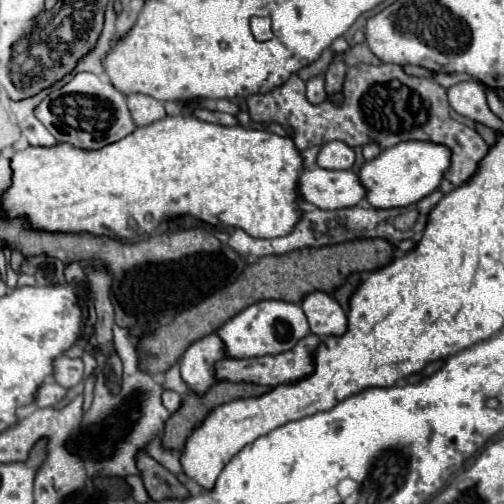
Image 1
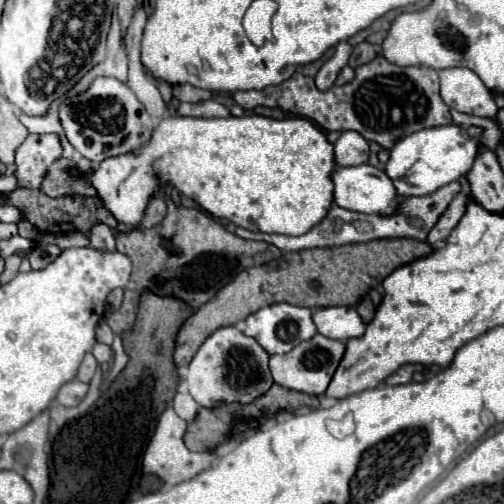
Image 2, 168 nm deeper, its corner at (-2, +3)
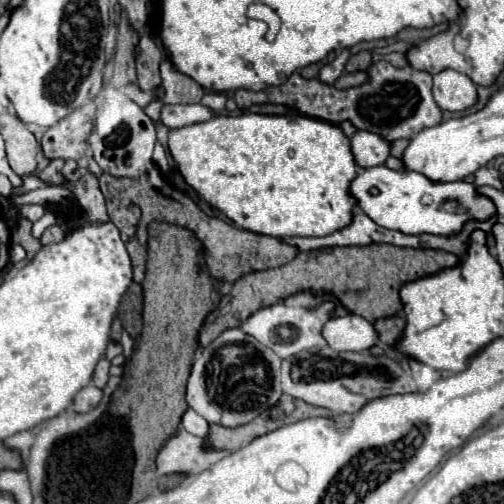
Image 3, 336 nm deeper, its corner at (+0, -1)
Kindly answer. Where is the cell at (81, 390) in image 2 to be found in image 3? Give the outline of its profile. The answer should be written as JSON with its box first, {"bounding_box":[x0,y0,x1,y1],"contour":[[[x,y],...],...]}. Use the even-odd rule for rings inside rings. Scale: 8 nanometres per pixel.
{"bounding_box":[73,384,103,412],"contour":[[[89,384],[77,392],[75,402],[73,402],[73,410],[75,412],[91,412],[101,402],[101,398],[103,398],[103,390]]]}

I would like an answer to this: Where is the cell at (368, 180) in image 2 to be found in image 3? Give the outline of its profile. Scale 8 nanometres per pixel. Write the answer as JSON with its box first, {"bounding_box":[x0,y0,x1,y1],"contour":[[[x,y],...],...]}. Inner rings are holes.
{"bounding_box":[351,166,497,236],"contour":[[[387,166],[365,168],[351,184],[351,194],[357,198],[359,208],[379,226],[397,230],[401,234],[435,234],[455,236],[461,232],[465,222],[485,222],[497,214],[491,198],[477,192],[471,182],[433,182],[413,170],[389,170]],[[371,188],[379,188],[379,194],[369,194]]]}

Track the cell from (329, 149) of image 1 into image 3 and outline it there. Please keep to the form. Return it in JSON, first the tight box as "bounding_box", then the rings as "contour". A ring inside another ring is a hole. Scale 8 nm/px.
{"bounding_box":[351,132,391,168],"contour":[[[357,132],[351,138],[351,148],[357,164],[361,168],[371,168],[385,164],[391,152],[391,142],[381,140],[381,136],[373,136],[373,132]]]}

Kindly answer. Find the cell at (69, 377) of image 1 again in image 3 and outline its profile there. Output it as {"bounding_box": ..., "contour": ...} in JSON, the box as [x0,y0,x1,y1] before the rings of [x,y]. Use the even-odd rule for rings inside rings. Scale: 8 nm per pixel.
{"bounding_box":[93,358,111,388],"contour":[[[105,358],[97,364],[95,374],[93,374],[93,384],[95,384],[97,388],[105,388],[105,384],[107,384],[107,380],[109,380],[109,368],[111,368],[111,362],[105,360]]]}

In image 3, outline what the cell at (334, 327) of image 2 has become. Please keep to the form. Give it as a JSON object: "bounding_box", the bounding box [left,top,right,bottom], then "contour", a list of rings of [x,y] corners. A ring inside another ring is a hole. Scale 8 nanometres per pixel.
{"bounding_box":[323,314,379,352],"contour":[[[357,314],[331,318],[323,328],[323,338],[339,352],[363,352],[379,342],[373,324]]]}

